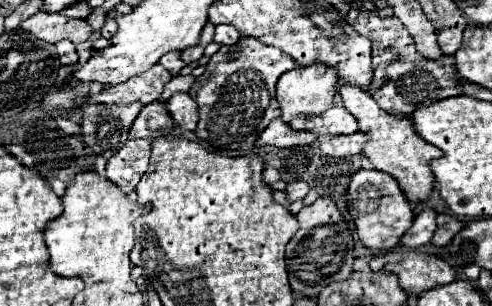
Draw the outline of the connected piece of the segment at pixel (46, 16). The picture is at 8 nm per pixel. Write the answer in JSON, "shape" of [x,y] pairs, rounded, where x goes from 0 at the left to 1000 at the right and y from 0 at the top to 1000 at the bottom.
{"shape":[[[89,36],[45,69],[41,88],[93,141],[118,141],[126,127],[167,141],[191,108],[171,62],[142,62],[122,42],[89,42]]]}

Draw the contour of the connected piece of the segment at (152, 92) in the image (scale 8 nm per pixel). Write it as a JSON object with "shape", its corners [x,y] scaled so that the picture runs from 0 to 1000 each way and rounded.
{"shape":[[[321,206],[280,258],[260,258],[236,284],[207,284],[203,271],[183,278],[183,324],[195,337],[276,337],[301,343],[329,310],[329,284],[350,258],[350,245]]]}

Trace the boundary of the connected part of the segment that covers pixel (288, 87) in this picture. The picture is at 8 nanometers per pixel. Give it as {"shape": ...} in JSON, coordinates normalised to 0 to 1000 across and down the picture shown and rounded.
{"shape":[[[630,212],[630,219],[602,219],[577,252],[565,258],[561,278],[561,330],[573,363],[573,389],[581,402],[593,395],[593,382],[642,382],[671,356],[679,343],[679,310],[683,310],[683,232],[663,212]]]}

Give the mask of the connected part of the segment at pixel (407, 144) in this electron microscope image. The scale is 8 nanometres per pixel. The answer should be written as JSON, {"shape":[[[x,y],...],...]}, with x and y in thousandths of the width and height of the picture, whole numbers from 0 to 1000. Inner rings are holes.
{"shape":[[[691,278],[687,304],[695,324],[695,343],[707,350],[707,363],[724,382],[732,428],[748,441],[748,461],[744,461],[736,500],[752,520],[760,552],[785,559],[789,572],[797,572],[809,592],[817,631],[825,637],[825,650],[833,663],[870,657],[874,631],[882,618],[882,592],[886,592],[882,565],[874,552],[874,526],[898,513],[894,487],[858,461],[854,448],[846,448],[833,382],[797,382],[793,369],[768,356],[768,337],[756,324],[756,310],[736,297],[732,284]]]}

